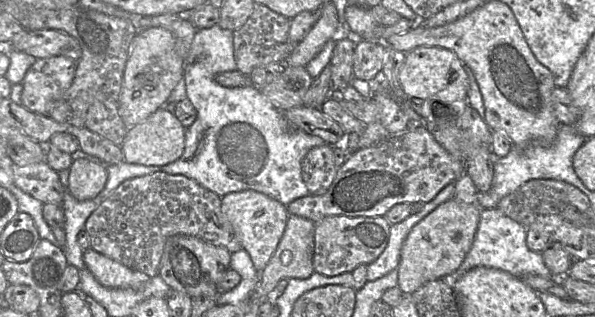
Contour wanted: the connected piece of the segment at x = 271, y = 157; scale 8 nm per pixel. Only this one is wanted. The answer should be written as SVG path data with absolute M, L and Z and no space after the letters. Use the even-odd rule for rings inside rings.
M218 24L211 28L198 29L195 35L191 57L194 62L185 66L182 78L172 91L168 103L177 104L188 98L197 110L195 122L185 130L185 148L182 156L173 163L163 166L145 166L120 162L107 166L108 179L104 189L93 199L86 201L76 200L66 189L63 197L62 208L65 214L64 231L66 243L63 247L66 260L80 271L85 267L83 252L77 241L77 236L84 229L88 217L107 199L115 189L124 181L150 175L153 173L167 173L183 175L194 180L201 186L211 190L220 197L232 192L255 190L263 193L287 206L290 202L310 195L302 179L302 160L308 151L326 144L319 136L308 134L300 129L293 130L291 122L260 92L260 89L250 85L246 87L229 88L219 85L215 76L222 72L237 71L234 58L233 31L221 28Z

